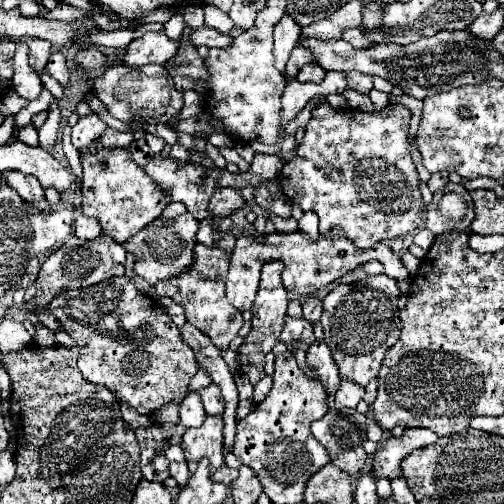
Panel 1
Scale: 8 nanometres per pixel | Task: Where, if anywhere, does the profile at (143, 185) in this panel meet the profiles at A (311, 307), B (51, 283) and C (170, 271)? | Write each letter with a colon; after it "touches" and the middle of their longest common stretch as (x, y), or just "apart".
A: apart
B: touches (111, 237)
C: touches (139, 230)

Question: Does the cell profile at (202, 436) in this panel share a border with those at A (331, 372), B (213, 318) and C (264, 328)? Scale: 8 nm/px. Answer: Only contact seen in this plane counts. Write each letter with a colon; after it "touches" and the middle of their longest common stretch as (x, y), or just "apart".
A: apart
B: apart
C: apart

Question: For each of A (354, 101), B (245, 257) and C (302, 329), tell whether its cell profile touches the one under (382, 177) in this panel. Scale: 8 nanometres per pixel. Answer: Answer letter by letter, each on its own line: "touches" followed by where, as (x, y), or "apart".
A: touches (368, 111)
B: touches (351, 241)
C: apart

